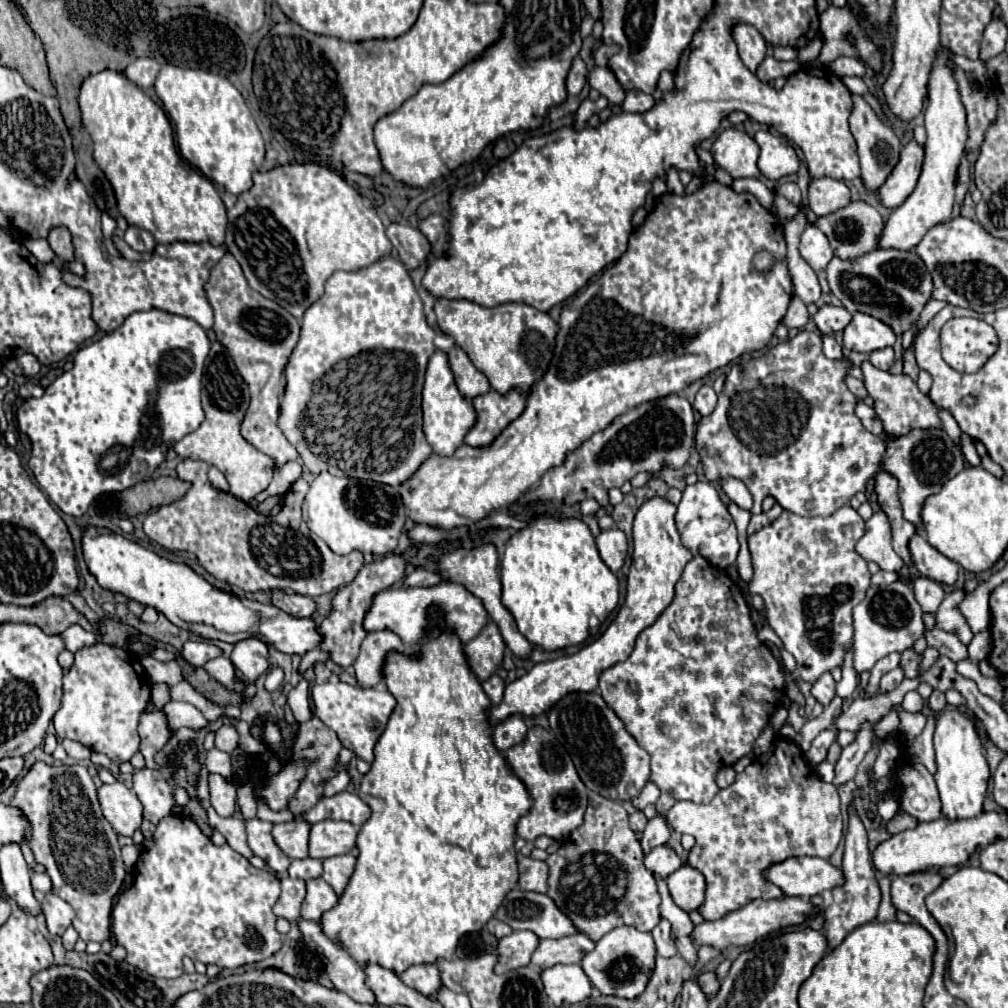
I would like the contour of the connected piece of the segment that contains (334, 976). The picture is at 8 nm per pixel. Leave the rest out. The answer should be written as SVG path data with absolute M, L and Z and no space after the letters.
M299 918L297 926L303 934L303 940L323 958L327 976L331 978L335 990L351 996L359 1004L377 1004L373 990L365 982L367 974L363 968L339 944L331 942L321 932L321 926L317 922Z

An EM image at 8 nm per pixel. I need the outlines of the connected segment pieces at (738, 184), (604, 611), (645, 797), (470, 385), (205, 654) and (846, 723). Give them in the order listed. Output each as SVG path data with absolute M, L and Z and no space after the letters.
M737 178L737 180L731 184L731 188L733 188L735 192L751 192L751 194L755 194L755 198L759 198L759 202L761 202L767 210L777 212L775 202L773 202L773 198L771 198L771 192L765 188L765 184L763 184L761 180L757 180L757 178Z
M539 518L533 520L529 528L519 530L515 536L511 536L501 558L501 588L503 604L513 614L519 632L533 646L539 646L547 652L587 642L597 634L601 622L605 622L605 618L615 610L619 602L617 576L601 560L593 534L579 518Z
M649 782L649 784L641 790L641 794L639 794L637 798L633 798L631 802L633 802L633 806L635 806L637 810L643 810L647 804L653 804L657 798L659 798L659 790L657 790L655 784Z
M453 346L449 352L449 364L451 364L451 372L455 376L455 384L459 388L459 392L471 400L479 394L485 394L487 390L491 390L491 384L487 380L487 376L483 372L479 372L473 362L469 360L469 356L459 348Z
M185 642L181 654L189 664L193 664L195 668L201 668L207 660L221 656L221 650L209 642Z
M903 680L891 694L881 694L873 698L855 698L853 704L841 712L841 716L835 720L835 726L839 730L859 730L865 722L875 722L875 718L881 718L891 710L891 706L899 706L905 692L915 690L919 682L915 680Z

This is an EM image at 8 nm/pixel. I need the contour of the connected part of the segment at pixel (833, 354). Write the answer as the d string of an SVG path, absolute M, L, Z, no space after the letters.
M823 336L823 352L825 352L825 356L831 358L831 360L841 360L841 358L843 358L841 344L837 344L833 336Z

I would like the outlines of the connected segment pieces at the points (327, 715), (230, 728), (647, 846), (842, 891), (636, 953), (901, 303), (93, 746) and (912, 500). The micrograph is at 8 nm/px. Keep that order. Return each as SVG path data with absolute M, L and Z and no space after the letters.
M341 680L315 684L311 694L313 694L313 704L315 704L315 710L313 710L315 716L337 732L345 748L355 752L359 758L373 762L375 758L373 748L377 740L381 738L391 712L397 706L397 700L393 698L393 694L387 688L361 688L361 686L351 686L347 682L341 682Z
M223 724L217 730L217 736L215 736L215 748L231 754L237 746L239 746L239 732L237 732L237 728L233 724Z
M655 814L645 830L643 830L643 838L641 838L641 846L643 846L643 852L655 848L655 846L663 846L667 844L671 836L671 830L669 830L669 824L667 824L667 818L663 814Z
M855 804L849 806L849 824L847 824L847 834L845 834L845 854L843 854L843 874L847 882L839 888L833 890L833 904L825 908L825 924L823 924L823 934L827 938L829 948L833 950L843 942L843 938L857 926L867 924L877 918L877 908L881 904L881 888L877 884L873 864L871 864L871 852L869 852L869 842L867 842L867 830L861 822L861 818L855 812Z
M619 926L607 932L587 958L583 958L581 968L589 976L591 984L601 994L611 994L619 998L637 998L645 992L653 968L655 968L655 942L649 932L639 932L631 926Z
M877 248L851 260L833 256L825 272L831 292L851 314L855 310L871 314L887 322L897 336L903 334L907 328L915 328L915 322L931 296L931 276L927 274L927 268L915 252L903 254L899 250Z
M95 644L89 648L81 648L79 652L75 652L75 662L71 670L65 672L65 678L63 678L61 708L53 716L57 738L59 740L69 738L69 740L81 742L89 750L103 752L113 762L127 762L139 748L137 722L147 702L149 702L149 678L145 672L141 672L141 666L135 654L109 644Z
M913 430L907 438L897 442L887 442L885 470L899 480L899 500L903 506L903 518L909 520L915 530L925 536L921 510L927 496L937 494L947 480L957 476L963 470L963 454L945 434L945 430Z

